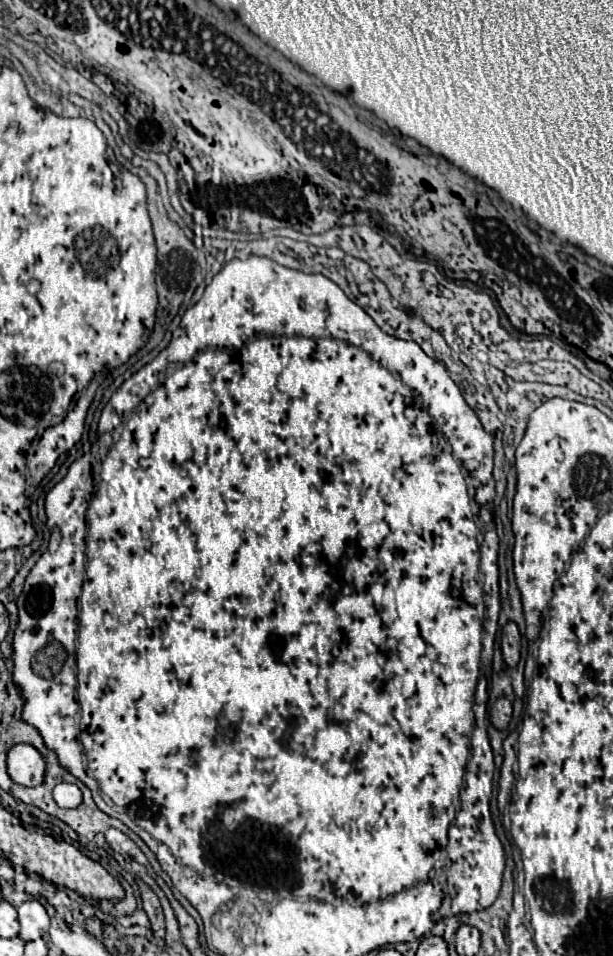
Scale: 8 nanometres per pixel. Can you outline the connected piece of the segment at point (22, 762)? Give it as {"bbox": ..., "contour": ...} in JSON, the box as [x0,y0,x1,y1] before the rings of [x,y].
{"bbox":[7,745,45,787],"contour":[[[13,745],[7,751],[7,773],[13,783],[35,787],[43,781],[45,761],[33,745]]]}

